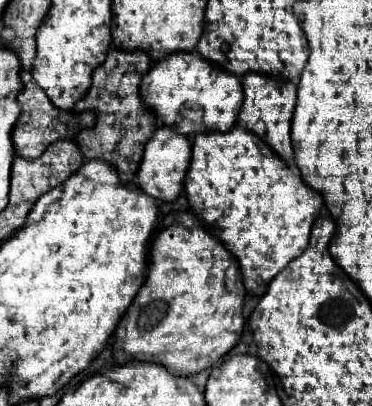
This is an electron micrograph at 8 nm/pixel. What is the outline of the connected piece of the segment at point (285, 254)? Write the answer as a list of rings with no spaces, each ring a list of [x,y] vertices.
[[[235,126],[231,132],[225,132],[225,134],[221,134],[221,132],[205,132],[205,134],[195,136],[195,140],[193,140],[191,166],[189,166],[187,176],[185,176],[185,194],[187,194],[187,200],[189,200],[191,210],[199,216],[199,220],[203,220],[203,224],[209,226],[209,228],[219,228],[219,230],[211,232],[211,234],[213,234],[231,254],[235,254],[235,258],[239,260],[239,270],[241,270],[241,276],[243,276],[243,286],[245,286],[245,290],[247,290],[249,294],[255,294],[255,296],[263,296],[263,294],[267,292],[269,284],[271,284],[269,280],[273,280],[293,258],[297,258],[297,256],[307,248],[311,226],[313,226],[313,222],[315,222],[315,218],[317,218],[317,214],[319,214],[319,210],[321,210],[321,206],[323,206],[323,198],[321,198],[319,192],[311,190],[311,188],[303,182],[303,178],[301,178],[297,172],[293,172],[259,136],[255,136],[253,132],[247,132],[247,130],[239,128],[239,126]]]

